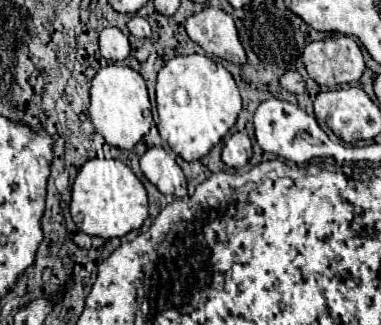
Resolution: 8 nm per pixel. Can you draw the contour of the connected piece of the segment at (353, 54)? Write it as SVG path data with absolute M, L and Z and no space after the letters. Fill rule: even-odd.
M349 35L313 41L303 49L307 75L321 87L359 81L365 71L361 47Z

